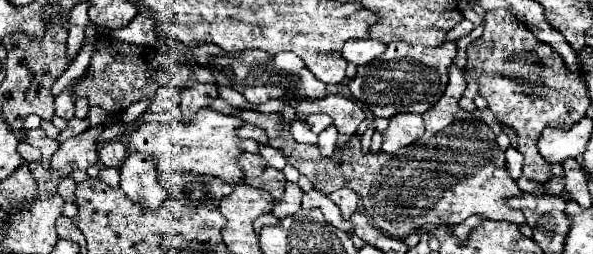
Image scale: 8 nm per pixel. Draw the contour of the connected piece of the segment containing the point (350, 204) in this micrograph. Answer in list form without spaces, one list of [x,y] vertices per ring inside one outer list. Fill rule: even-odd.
[[[337,189],[337,191],[333,191],[333,193],[329,195],[329,199],[339,205],[343,219],[349,219],[349,217],[357,211],[359,197],[357,197],[357,193],[351,191],[351,189]]]

